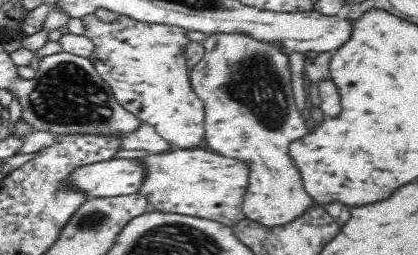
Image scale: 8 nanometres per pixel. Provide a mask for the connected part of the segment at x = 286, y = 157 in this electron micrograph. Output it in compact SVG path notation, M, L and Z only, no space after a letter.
M242 33L212 34L202 44L205 47L204 57L189 69L188 77L192 90L204 104L208 147L217 154L238 159L248 166L248 187L243 199L245 217L270 228L290 223L310 208L320 207L304 189L300 170L289 154L290 144L308 134L308 129L302 114L296 110L288 55L280 52L274 44Z

